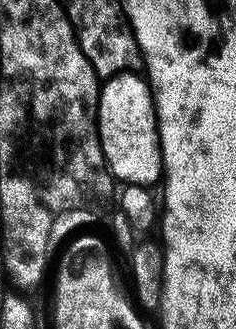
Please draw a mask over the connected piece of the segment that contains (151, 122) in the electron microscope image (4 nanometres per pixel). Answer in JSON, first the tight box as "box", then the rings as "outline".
{"box":[99,74,163,187],"outline":[[[142,74],[115,75],[99,92],[99,140],[107,168],[120,184],[151,187],[163,177],[163,154],[159,144],[159,121],[155,118],[155,97]]]}

